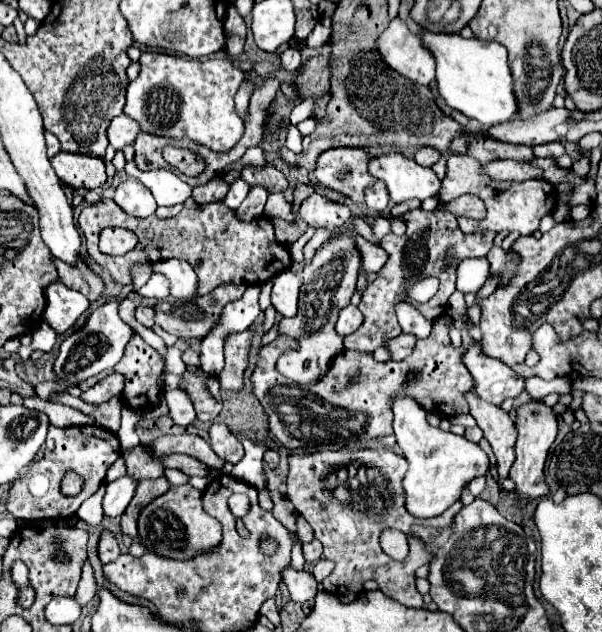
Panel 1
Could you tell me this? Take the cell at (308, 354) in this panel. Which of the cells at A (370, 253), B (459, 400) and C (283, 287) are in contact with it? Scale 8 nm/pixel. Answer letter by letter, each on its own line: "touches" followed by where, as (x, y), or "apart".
A: touches (359, 251)
B: touches (296, 348)
C: touches (298, 298)

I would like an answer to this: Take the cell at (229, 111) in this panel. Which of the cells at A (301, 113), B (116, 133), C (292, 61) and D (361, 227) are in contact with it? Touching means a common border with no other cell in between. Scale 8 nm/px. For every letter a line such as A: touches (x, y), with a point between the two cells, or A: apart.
A: apart
B: touches (134, 119)
C: apart
D: apart

